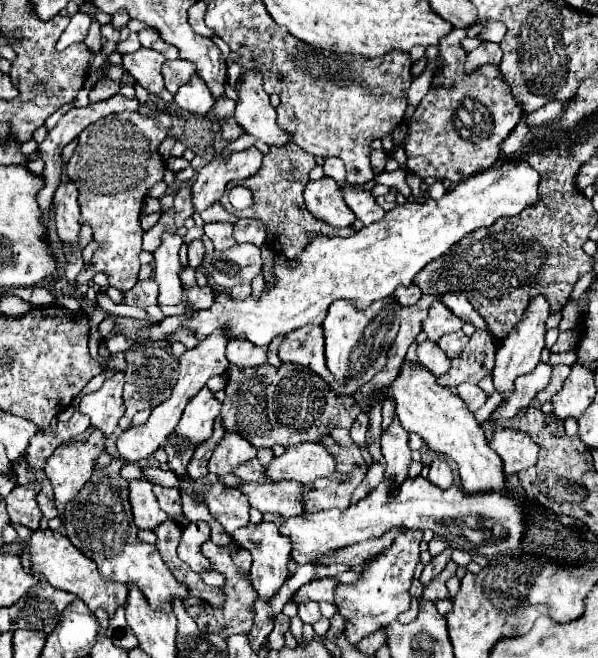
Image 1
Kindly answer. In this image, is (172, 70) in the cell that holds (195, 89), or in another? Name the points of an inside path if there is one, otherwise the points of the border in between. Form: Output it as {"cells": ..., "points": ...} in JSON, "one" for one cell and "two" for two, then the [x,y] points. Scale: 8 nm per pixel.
{"cells":"two","points":[[173,94],[174,92],[177,92],[177,89],[179,89],[181,85],[188,83],[188,80],[191,79],[191,77],[195,74]]}

